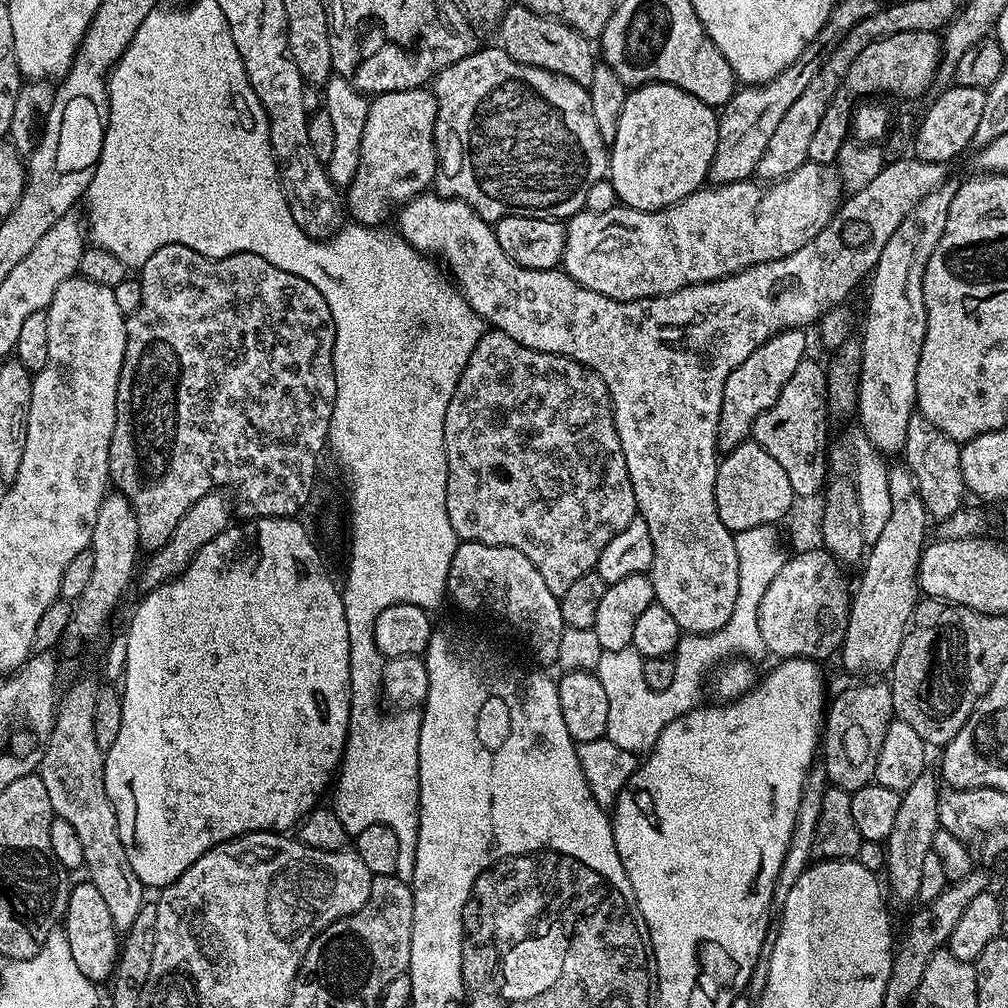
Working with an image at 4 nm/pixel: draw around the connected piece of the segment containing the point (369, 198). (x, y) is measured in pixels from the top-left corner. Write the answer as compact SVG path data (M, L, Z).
M427 87L407 88L406 90L394 90L393 92L381 92L371 97L368 105L368 113L366 114L366 130L362 130L362 150L360 151L360 161L358 162L358 170L354 174L352 183L346 189L346 212L355 223L365 226L380 226L384 219L401 206L408 203L416 196L427 193L433 187L436 179L436 139L434 138L434 122L438 114L438 106L436 105L436 95Z

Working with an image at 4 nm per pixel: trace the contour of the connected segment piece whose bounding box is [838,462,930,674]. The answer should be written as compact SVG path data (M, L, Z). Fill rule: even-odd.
M897 462L896 465L892 464L888 469L888 477L886 478L887 485L890 486L890 518L886 518L886 526L882 530L882 534L878 534L878 538L871 541L870 547L867 549L866 555L862 560L862 569L864 573L860 576L860 585L854 588L854 591L850 596L850 603L848 605L848 625L844 631L844 642L838 649L838 657L844 663L844 668L848 672L876 672L872 674L884 674L889 671L894 662L894 658L898 658L898 646L902 646L902 638L904 632L908 628L908 623L912 617L912 612L918 603L918 585L916 582L916 571L920 565L920 556L924 552L924 546L926 543L926 537L924 537L924 531L927 530L928 524L930 525L930 517L926 506L922 502L922 494L918 494L918 482L914 482L914 474L909 470L907 464L903 462Z

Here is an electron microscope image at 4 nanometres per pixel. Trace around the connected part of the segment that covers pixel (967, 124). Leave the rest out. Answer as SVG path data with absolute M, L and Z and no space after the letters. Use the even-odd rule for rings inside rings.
M953 86L935 97L936 101L929 106L924 117L919 117L915 125L914 152L915 159L925 164L951 165L955 156L963 154L973 147L974 130L982 119L982 109L986 107L985 89L961 88Z

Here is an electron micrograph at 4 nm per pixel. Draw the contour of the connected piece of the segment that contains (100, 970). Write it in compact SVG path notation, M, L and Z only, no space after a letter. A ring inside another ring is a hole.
M83 882L71 889L68 894L68 905L64 911L62 930L66 934L66 942L70 942L70 955L73 956L78 970L86 974L93 982L111 981L116 970L116 960L120 957L121 939L118 937L114 918L110 918L110 909L102 899L99 890L94 890L91 882Z

